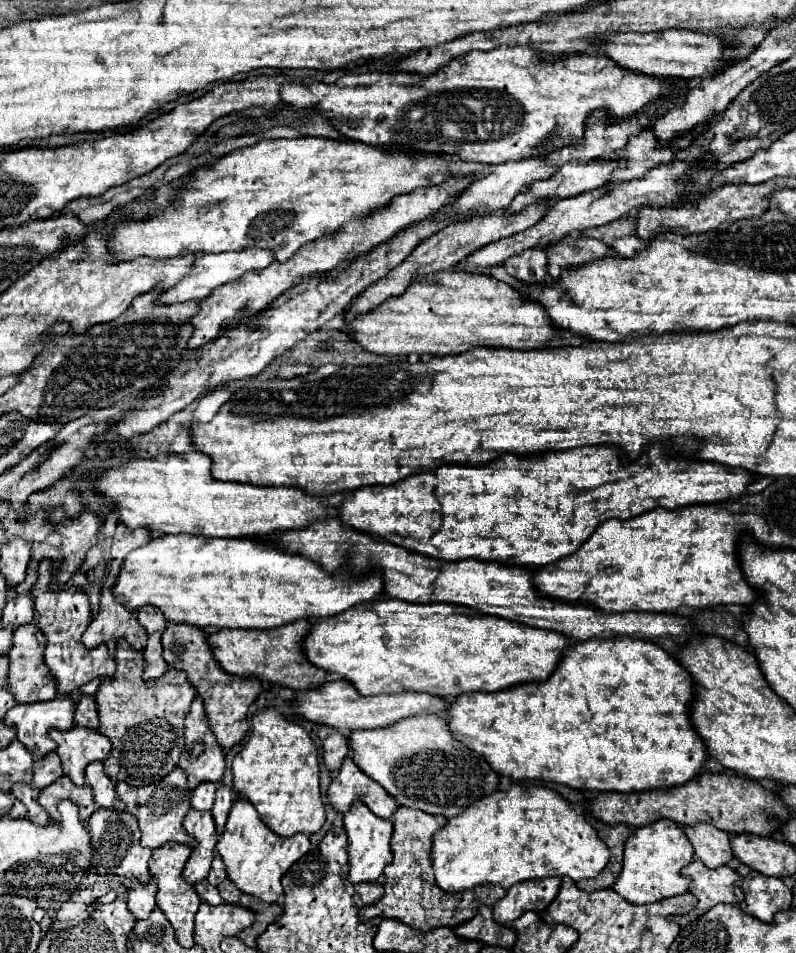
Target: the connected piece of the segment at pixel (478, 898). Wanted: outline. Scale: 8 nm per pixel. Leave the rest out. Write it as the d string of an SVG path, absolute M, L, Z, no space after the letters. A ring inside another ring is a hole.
M399 807L393 813L393 839L391 839L391 851L393 861L385 867L385 879L383 879L383 897L379 903L371 907L363 907L359 911L359 919L363 923L381 917L381 919L397 919L413 929L419 931L431 931L439 927L457 927L459 923L465 923L467 919L475 917L475 911L479 911L481 905L493 905L505 895L505 889L499 885L481 885L463 893L445 893L435 885L433 879L433 867L431 867L431 839L433 833L445 827L447 819L443 815L427 815L419 809Z

